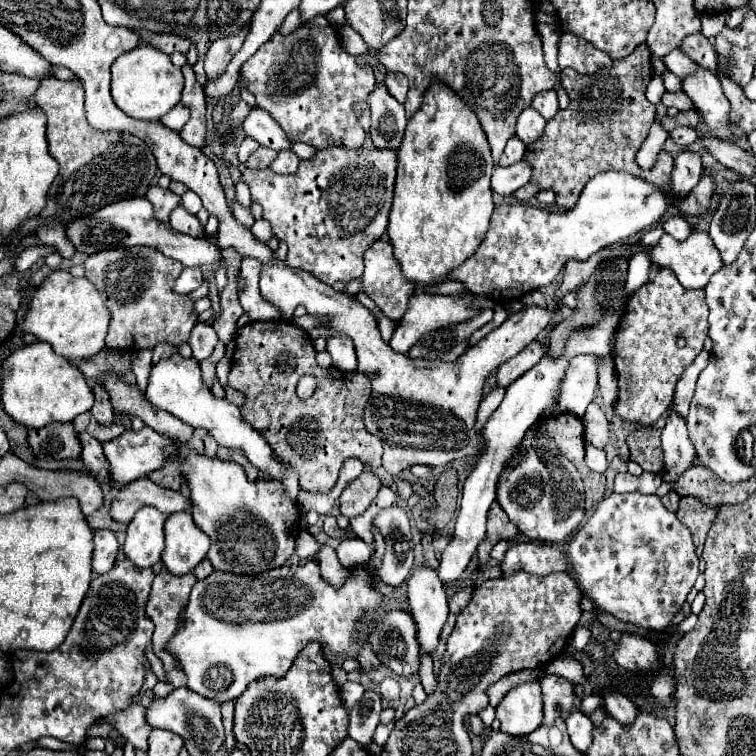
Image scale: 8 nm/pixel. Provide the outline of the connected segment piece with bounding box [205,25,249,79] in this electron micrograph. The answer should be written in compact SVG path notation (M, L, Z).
M249 25L241 27L237 35L227 35L221 39L215 39L205 55L205 73L209 79L215 79L217 75L221 75L225 71L225 67L229 65L229 61L233 59L233 55L241 49L245 37L247 37Z

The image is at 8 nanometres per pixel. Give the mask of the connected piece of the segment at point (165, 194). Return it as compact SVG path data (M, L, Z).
M151 187L147 191L147 199L151 201L153 209L155 209L155 217L163 223L169 221L169 213L171 209L175 209L181 203L181 197L177 197L173 191L169 189L161 189L161 187Z

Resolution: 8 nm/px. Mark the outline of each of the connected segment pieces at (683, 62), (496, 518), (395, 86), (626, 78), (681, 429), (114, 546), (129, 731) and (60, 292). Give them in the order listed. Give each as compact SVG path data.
M673 49L671 53L667 53L663 57L663 63L669 71L679 75L681 79L685 79L689 73L693 73L693 61L681 49Z
M493 503L491 509L489 509L489 517L487 517L487 535L479 545L479 561L481 563L489 561L491 547L501 539L509 541L515 535L517 535L517 527L507 519L505 511L497 503Z
M387 73L387 77L385 77L385 87L387 87L387 91L399 101L399 103L403 103L405 101L405 95L407 95L407 77L403 75L403 73Z
M643 43L639 45L631 55L617 59L613 63L613 67L609 69L601 69L593 75L579 75L573 69L563 69L561 71L561 85L565 87L565 91L569 91L569 107L563 111L557 111L557 117L553 117L547 127L545 133L541 135L541 139L537 139L533 145L527 147L525 159L531 163L533 167L533 183L539 183L541 189L553 189L557 193L557 205L561 209L571 209L577 199L579 193L583 191L583 187L587 185L587 181L591 177L595 177L597 173L603 171L623 171L629 173L633 177L639 177L643 181L653 183L655 187L659 187L663 193L669 193L669 181L671 181L671 171L673 171L673 157L665 151L659 153L657 163L653 169L643 171L639 169L637 161L635 161L635 153L639 151L641 143L645 141L651 123L655 121L655 105L647 101L645 97L645 87L651 81L653 71L651 71L651 53L649 47Z
M669 411L667 423L661 429L661 441L665 453L663 479L667 483L673 483L685 469L691 467L691 461L695 457L693 443L687 435L687 423L679 413Z
M109 529L95 531L93 537L93 571L95 573L107 573L115 565L115 557L119 551L119 543L115 539L115 533Z
M129 705L123 711L113 711L105 717L107 723L111 723L127 743L131 743L135 749L147 749L149 739L149 725L145 725L145 707L143 705Z
M67 269L51 271L31 297L29 311L21 325L23 333L47 341L53 351L69 361L87 359L105 349L105 333L111 313L97 287L87 277L73 277Z

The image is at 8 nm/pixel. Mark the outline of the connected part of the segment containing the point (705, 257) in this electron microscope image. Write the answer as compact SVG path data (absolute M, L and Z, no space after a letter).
M693 227L691 235L685 239L685 241L677 241L673 239L671 235L663 235L659 239L657 245L649 247L647 255L651 259L653 265L659 265L659 267L667 267L671 269L677 279L681 281L681 285L685 285L687 289L703 289L707 283L709 283L709 277L713 273L717 273L721 267L723 267L723 261L721 261L721 255L717 253L717 247L711 245L713 241L709 241L709 235L697 227Z

